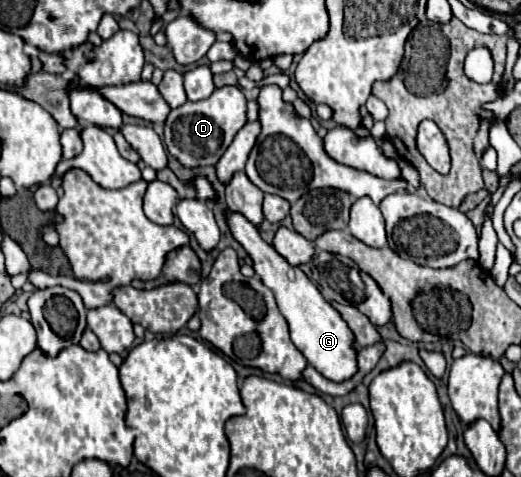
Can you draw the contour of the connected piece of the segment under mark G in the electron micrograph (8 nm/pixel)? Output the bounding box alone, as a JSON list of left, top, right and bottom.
[225,209,357,381]

